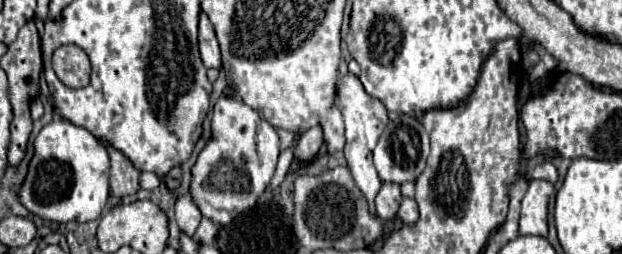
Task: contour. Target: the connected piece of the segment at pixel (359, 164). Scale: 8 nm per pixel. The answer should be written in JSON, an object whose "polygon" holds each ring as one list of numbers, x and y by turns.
{"polygon":[[345,75,341,81,339,81,339,109,341,109,341,115,343,115,343,121,345,121,345,137,347,137,347,143,345,143,345,159,347,159,347,165,349,165,349,171,357,183,357,187,363,191,363,195,367,197,369,201,369,207,371,207,371,213,375,213,373,209,373,199,381,187,381,179,375,171,375,165,373,165,373,149,375,149,375,143,379,139,379,135,383,133,383,127,387,127,389,123,389,117,387,117,387,111,383,107,383,103,379,103,379,99,371,97,365,93,361,81,355,77,355,75]]}

